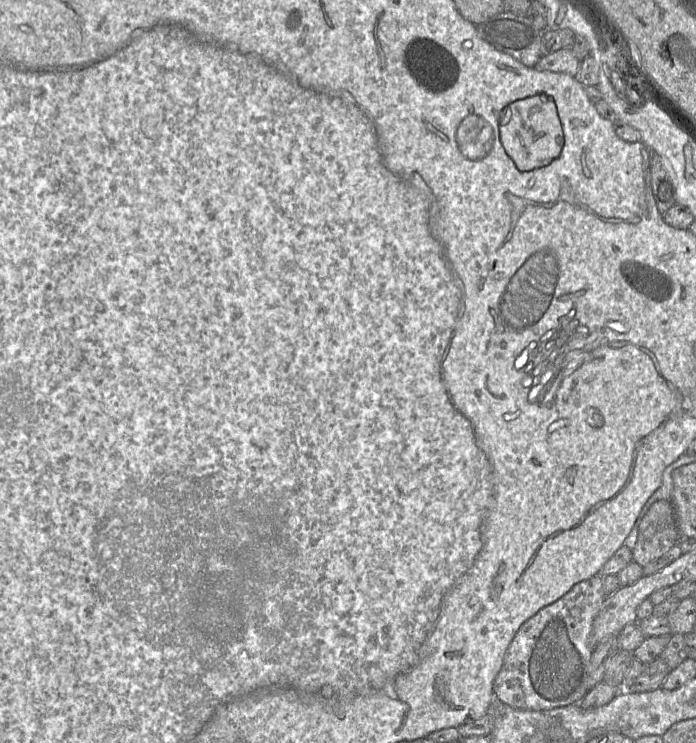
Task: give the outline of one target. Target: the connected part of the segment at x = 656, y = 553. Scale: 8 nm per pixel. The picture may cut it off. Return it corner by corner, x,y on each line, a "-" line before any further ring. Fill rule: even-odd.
656,501
639,525
637,541
632,549
633,561
644,567
663,556
679,540
680,532
671,501

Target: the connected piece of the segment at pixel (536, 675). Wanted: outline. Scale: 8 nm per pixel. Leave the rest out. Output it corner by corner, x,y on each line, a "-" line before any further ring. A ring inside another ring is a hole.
592,576
576,583
555,602
540,609
527,620
513,638
504,657
503,667
498,673
493,691
503,703
521,710
550,710
578,704
588,691
589,664
594,651
591,644
593,621
599,613
606,596
603,577

